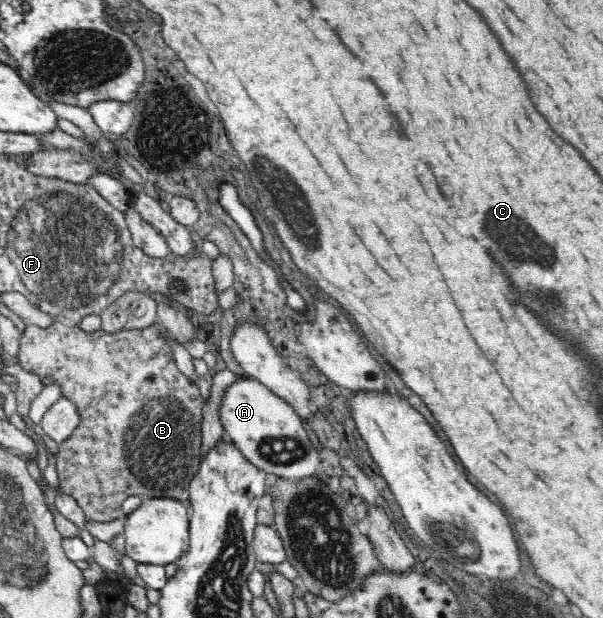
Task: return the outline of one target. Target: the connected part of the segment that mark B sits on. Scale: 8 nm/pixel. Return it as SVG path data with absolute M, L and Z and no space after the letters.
M63 321L53 322L48 328L26 324L24 332L21 333L18 354L20 366L40 377L50 376L53 384L57 384L61 389L61 396L76 404L78 415L82 419L80 426L72 432L72 436L58 445L56 469L61 492L74 497L88 519L96 522L112 522L112 520L122 517L124 515L121 507L122 502L130 495L140 495L144 498L174 498L181 501L189 498L188 486L190 486L194 474L198 472L203 456L203 444L201 443L203 400L198 385L179 371L172 352L172 345L168 343L168 335L164 333L164 330L165 328L157 321L141 329L133 328L117 333L108 333L101 328L88 333L82 330L79 325Z

